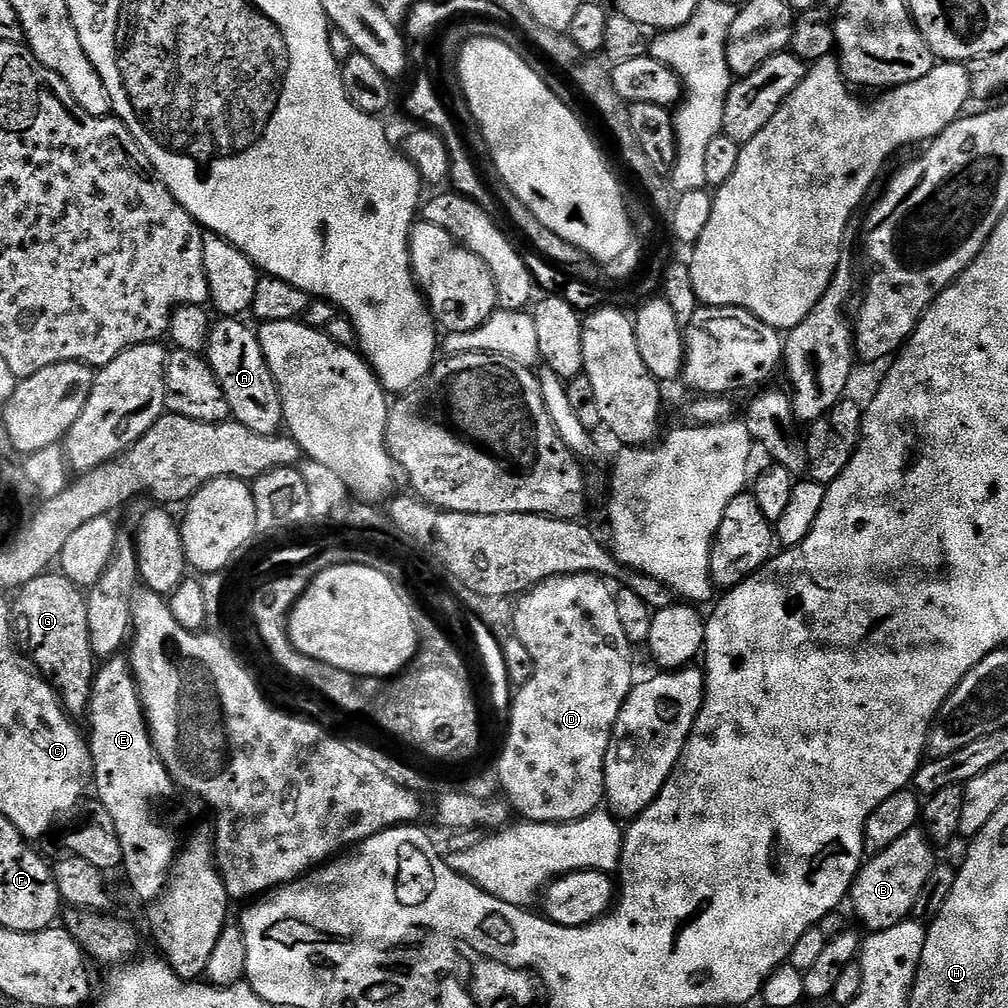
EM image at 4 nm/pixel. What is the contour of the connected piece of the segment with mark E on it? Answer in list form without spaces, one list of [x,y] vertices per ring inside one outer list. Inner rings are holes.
[[[117,654],[105,659],[99,665],[96,677],[92,679],[92,697],[88,703],[86,721],[88,720],[87,731],[90,733],[88,748],[92,752],[92,779],[94,781],[94,796],[98,799],[99,807],[106,809],[110,818],[114,818],[114,826],[118,826],[118,838],[122,838],[122,854],[124,862],[122,872],[128,875],[128,880],[132,883],[132,888],[136,891],[138,899],[144,903],[144,912],[148,915],[148,928],[152,931],[152,936],[156,939],[156,944],[160,947],[159,955],[170,965],[183,980],[196,982],[207,973],[210,966],[210,954],[214,951],[214,946],[218,946],[218,938],[222,938],[222,930],[229,923],[228,904],[230,897],[224,879],[220,876],[220,870],[216,867],[216,838],[214,828],[211,823],[199,820],[192,812],[187,812],[182,805],[176,801],[178,789],[172,780],[172,775],[166,770],[166,766],[158,758],[158,754],[152,745],[152,736],[148,732],[148,721],[144,719],[144,707],[140,701],[140,692],[136,689],[136,680],[132,676],[132,665],[127,659],[123,660],[123,655]]]

